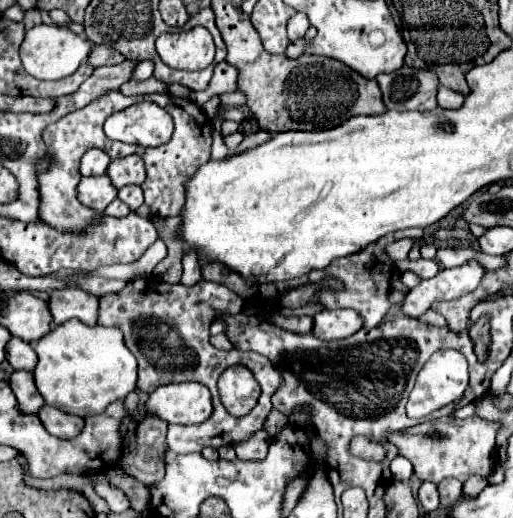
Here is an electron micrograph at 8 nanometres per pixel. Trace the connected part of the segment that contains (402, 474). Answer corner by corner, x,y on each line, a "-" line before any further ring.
397,456
393,462
391,462
391,472
393,472
393,478
395,480
401,480
401,482
407,482
409,476
413,474
413,468
411,468
411,462
403,456

